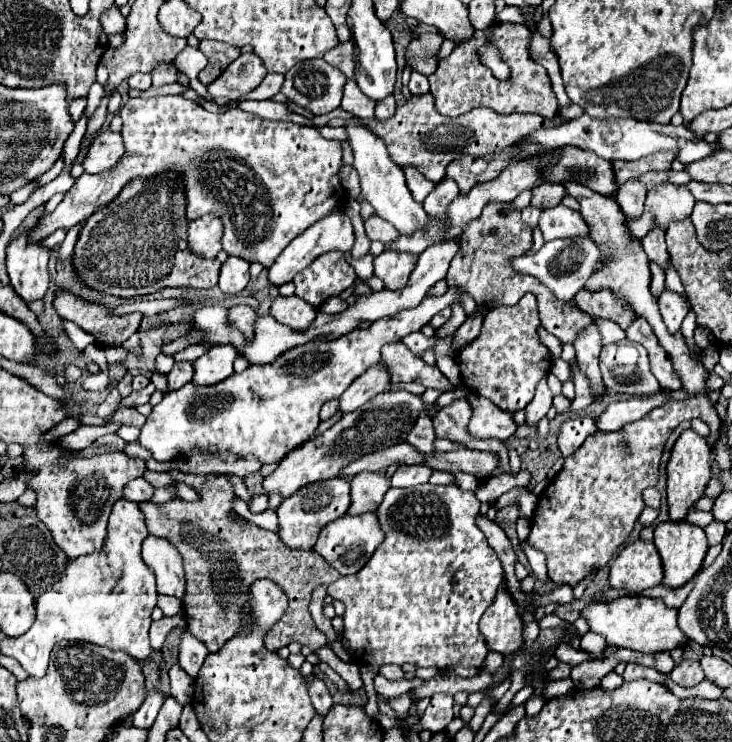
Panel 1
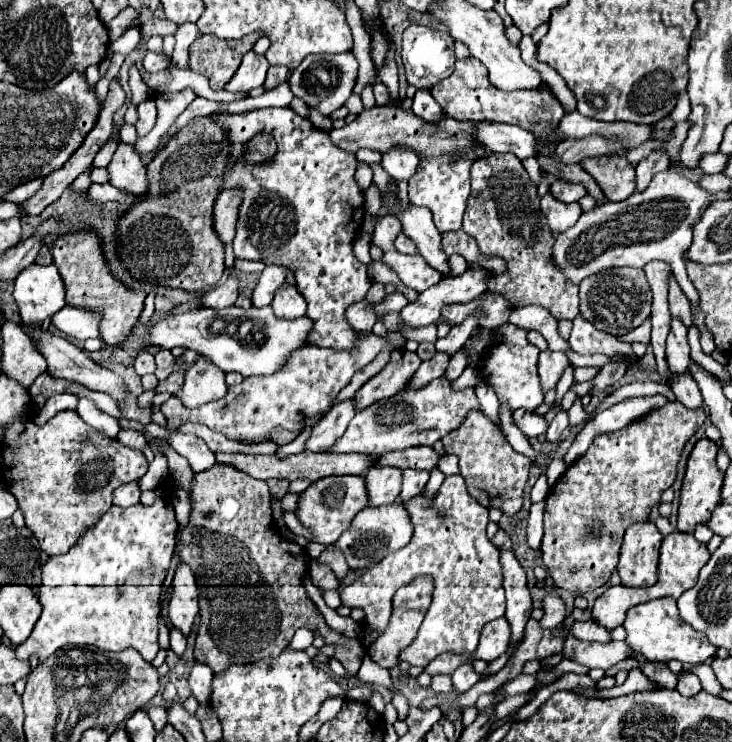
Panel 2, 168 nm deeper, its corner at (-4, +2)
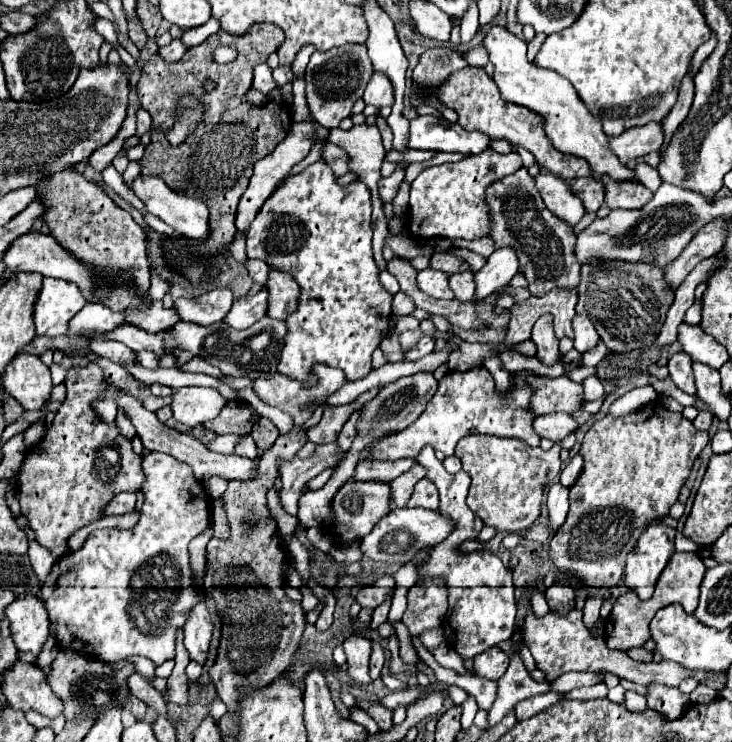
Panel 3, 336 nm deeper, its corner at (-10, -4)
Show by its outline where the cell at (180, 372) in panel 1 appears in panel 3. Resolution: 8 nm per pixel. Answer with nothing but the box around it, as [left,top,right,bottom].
[142,390,176,412]

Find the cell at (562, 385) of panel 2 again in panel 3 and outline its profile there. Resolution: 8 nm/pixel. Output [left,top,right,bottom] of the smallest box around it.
[582,341,608,367]

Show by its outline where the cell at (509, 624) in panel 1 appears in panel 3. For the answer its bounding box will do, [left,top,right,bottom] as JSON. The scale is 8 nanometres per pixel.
[474,646,508,680]

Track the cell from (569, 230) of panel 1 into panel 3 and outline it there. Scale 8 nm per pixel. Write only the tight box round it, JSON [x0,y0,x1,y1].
[536,172,586,226]

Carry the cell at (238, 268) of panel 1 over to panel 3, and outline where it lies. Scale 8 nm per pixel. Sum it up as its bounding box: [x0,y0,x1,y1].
[174,288,234,326]

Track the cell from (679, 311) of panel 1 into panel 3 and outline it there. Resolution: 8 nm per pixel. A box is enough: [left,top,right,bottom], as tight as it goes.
[668,352,696,394]

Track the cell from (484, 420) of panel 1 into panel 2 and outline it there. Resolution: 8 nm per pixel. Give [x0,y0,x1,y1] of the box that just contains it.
[514,410,548,438]

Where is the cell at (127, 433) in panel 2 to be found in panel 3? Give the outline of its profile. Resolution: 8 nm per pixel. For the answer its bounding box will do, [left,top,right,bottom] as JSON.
[116,412,136,440]

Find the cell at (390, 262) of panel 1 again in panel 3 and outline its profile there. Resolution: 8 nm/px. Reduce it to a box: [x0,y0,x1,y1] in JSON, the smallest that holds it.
[416,270,454,298]

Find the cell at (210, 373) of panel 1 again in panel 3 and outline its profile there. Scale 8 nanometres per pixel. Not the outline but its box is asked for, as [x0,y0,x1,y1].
[172,386,230,426]

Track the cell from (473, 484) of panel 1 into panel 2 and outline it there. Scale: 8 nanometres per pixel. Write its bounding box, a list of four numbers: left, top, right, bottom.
[436,454,458,476]

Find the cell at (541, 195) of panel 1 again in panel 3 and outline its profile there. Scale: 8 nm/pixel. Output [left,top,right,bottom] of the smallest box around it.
[570,178,604,212]

